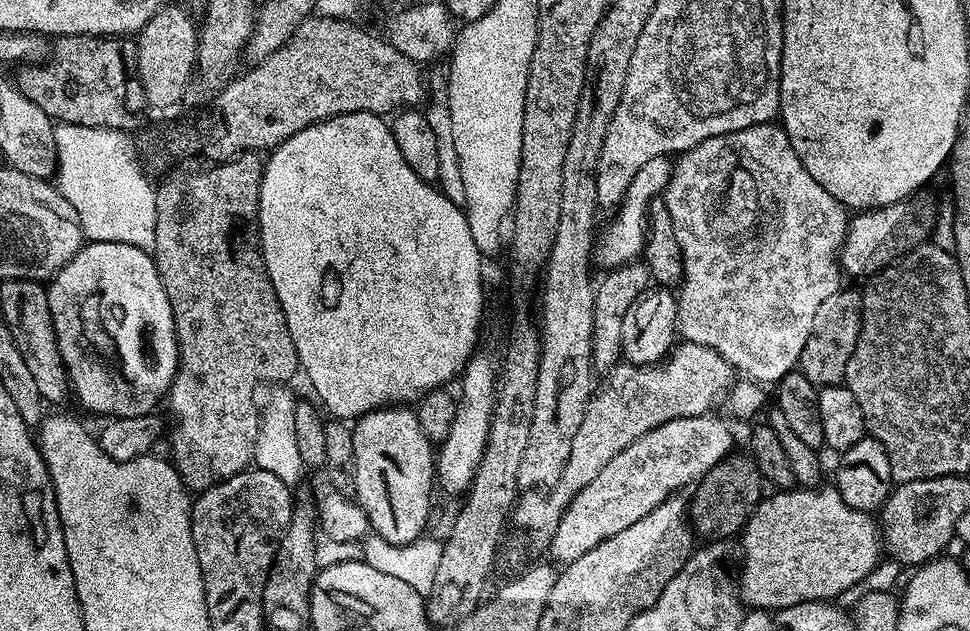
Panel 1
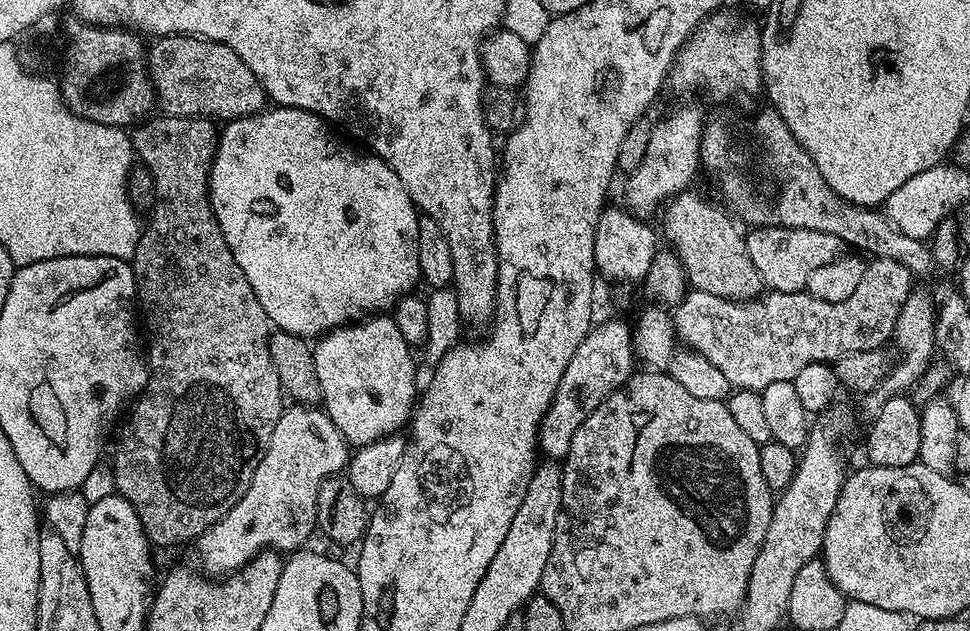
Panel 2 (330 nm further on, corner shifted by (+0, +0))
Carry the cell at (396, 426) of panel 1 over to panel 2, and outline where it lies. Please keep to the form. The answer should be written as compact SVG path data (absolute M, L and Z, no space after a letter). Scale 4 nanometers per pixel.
M388 314L369 315L359 322L325 332L315 341L314 366L318 370L318 382L322 382L322 408L349 445L359 446L381 440L384 436L399 433L399 428L411 421L418 400L416 364L412 361L412 352L413 349L406 338L402 338L398 326Z

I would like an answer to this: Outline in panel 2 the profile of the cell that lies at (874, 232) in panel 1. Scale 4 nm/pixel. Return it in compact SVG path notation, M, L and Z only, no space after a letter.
M752 228L746 235L746 250L750 250L750 262L762 278L764 288L773 292L803 292L814 270L834 262L846 246L834 234L822 234L822 230L805 228Z

